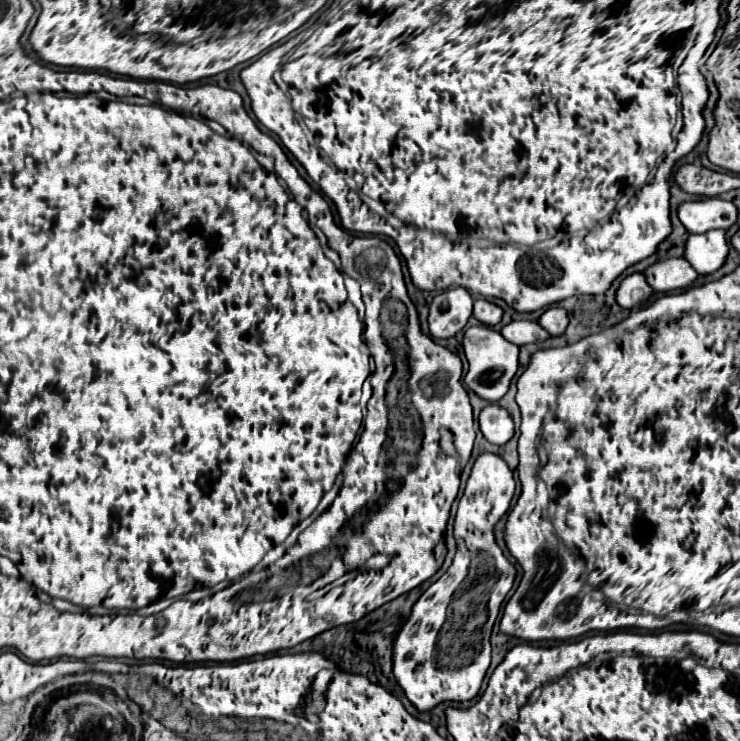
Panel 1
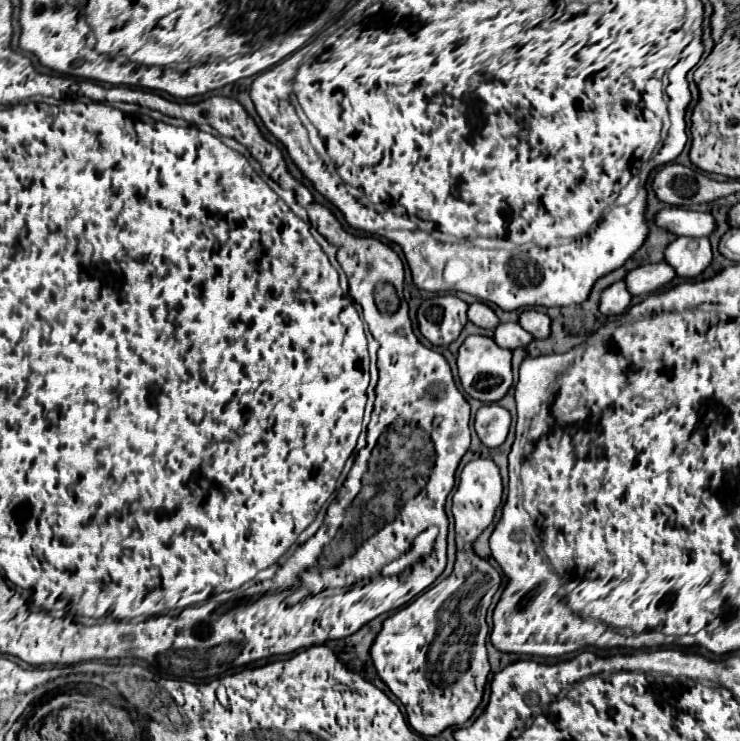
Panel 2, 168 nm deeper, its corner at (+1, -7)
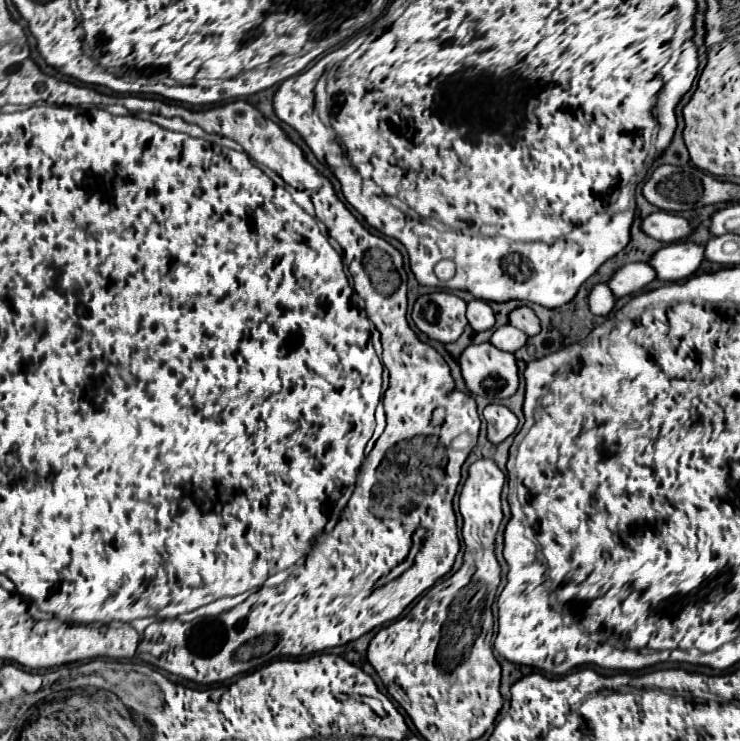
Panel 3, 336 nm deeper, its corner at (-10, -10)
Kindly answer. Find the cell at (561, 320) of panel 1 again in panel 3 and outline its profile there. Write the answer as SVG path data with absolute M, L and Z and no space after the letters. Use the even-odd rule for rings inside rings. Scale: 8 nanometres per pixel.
M519 307L509 315L509 323L521 331L525 331L529 337L541 333L541 321L529 307Z

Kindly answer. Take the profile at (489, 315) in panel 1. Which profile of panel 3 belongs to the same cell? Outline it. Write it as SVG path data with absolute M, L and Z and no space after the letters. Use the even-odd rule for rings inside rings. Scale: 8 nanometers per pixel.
M479 299L467 305L467 319L475 331L487 331L487 329L493 329L495 325L493 309L485 301L479 301Z

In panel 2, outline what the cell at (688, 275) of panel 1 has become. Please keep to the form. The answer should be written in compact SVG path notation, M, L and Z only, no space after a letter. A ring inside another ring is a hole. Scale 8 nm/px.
M658 262L658 264L644 264L644 266L630 270L626 274L624 282L626 282L626 288L630 290L632 296L640 296L640 294L650 294L650 292L660 290L674 276L676 274L668 264Z

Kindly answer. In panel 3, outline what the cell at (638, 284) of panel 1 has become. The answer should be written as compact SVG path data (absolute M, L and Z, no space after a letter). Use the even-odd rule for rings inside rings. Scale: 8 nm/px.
M595 285L591 295L589 295L589 307L595 315L611 315L615 311L615 303L617 297L613 295L613 291L607 285Z

